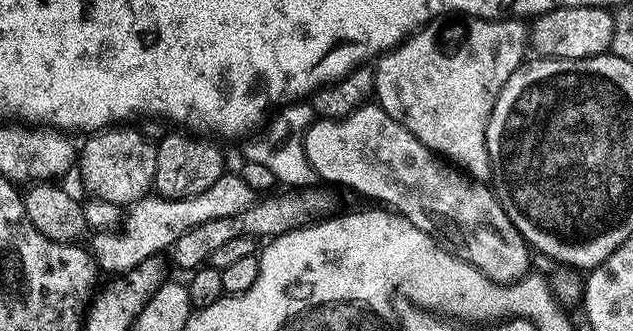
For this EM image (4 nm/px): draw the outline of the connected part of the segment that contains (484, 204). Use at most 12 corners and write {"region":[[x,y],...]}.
{"region":[[377,102],[304,131],[319,180],[494,283],[531,270],[497,194]]}

